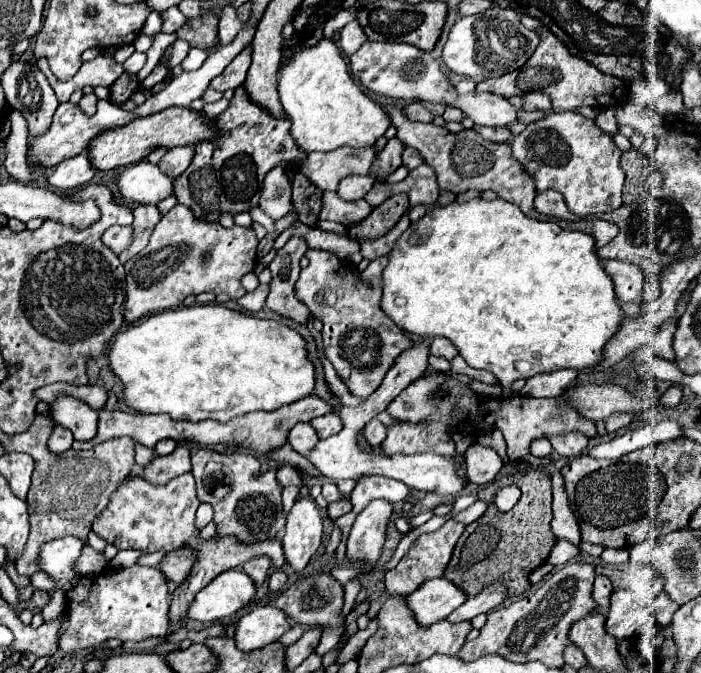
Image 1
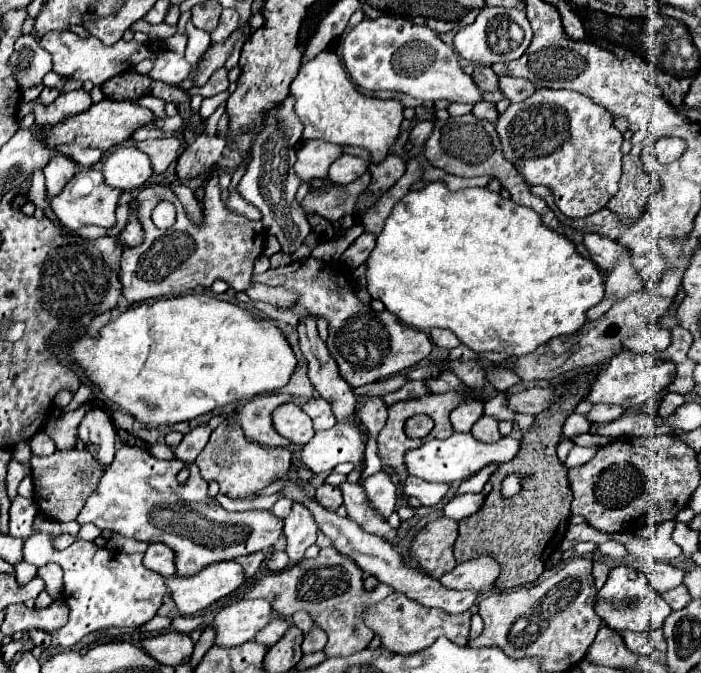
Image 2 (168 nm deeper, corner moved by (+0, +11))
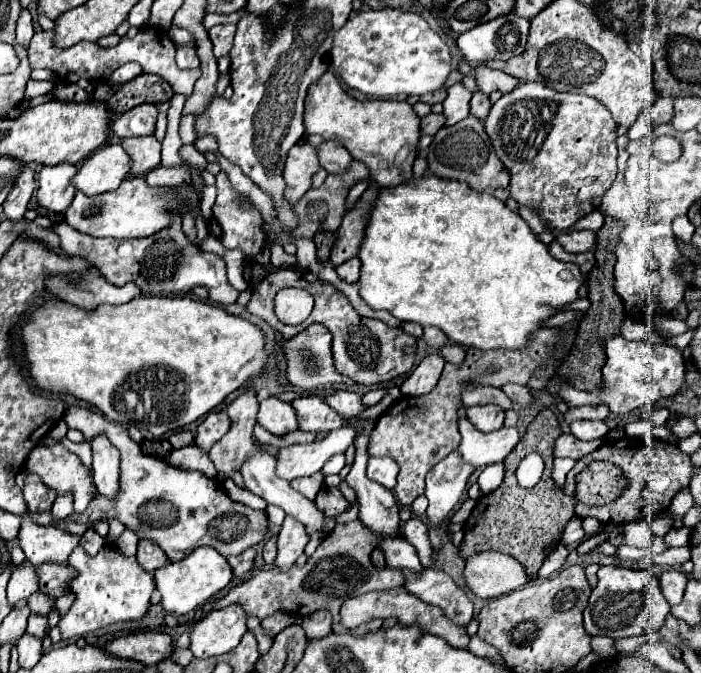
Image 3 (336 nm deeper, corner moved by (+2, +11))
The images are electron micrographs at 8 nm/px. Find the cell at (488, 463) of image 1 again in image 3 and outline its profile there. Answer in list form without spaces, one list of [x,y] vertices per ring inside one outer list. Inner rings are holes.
[[[469,407],[467,409],[467,419],[483,433],[489,431],[497,431],[503,427],[503,419],[505,419],[505,411],[497,409],[497,407]]]

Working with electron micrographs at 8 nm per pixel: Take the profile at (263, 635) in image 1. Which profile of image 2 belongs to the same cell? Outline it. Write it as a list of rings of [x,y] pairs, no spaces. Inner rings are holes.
[[[263,599],[253,601],[235,601],[223,607],[213,617],[213,631],[215,641],[213,645],[219,647],[239,647],[251,641],[273,617],[271,605]]]

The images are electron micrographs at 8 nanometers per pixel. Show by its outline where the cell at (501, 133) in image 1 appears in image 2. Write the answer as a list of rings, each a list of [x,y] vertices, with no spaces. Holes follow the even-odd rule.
[[[487,101],[475,103],[475,105],[473,105],[473,115],[479,117],[479,119],[487,119],[487,121],[491,121],[491,123],[495,123],[497,117],[499,117],[495,105],[493,105],[493,103],[487,103]]]

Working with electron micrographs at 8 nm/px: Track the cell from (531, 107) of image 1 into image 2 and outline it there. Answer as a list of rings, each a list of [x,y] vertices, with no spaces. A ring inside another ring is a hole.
[[[499,77],[499,91],[511,101],[525,101],[533,91],[533,83],[525,79],[515,79],[515,77]]]

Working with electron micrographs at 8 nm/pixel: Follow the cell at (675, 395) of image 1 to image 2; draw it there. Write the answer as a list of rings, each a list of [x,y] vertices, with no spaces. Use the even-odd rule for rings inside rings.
[[[667,393],[667,395],[663,397],[663,403],[661,403],[657,415],[659,415],[659,417],[669,417],[669,415],[675,413],[675,409],[679,409],[683,403],[685,403],[685,397],[683,397],[683,395],[679,395],[679,393]]]

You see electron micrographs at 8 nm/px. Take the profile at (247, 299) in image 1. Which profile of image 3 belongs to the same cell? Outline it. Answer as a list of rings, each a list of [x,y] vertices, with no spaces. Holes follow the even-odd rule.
[[[277,269],[273,273],[269,273],[259,285],[255,285],[251,299],[247,303],[247,309],[253,315],[265,319],[285,339],[295,337],[305,327],[309,327],[309,323],[325,325],[329,329],[329,333],[333,335],[333,363],[335,363],[337,373],[353,379],[355,383],[359,381],[361,385],[377,385],[377,383],[391,381],[391,379],[407,373],[415,363],[415,337],[413,335],[407,335],[403,329],[389,327],[379,319],[369,319],[369,317],[357,315],[357,311],[351,307],[351,303],[347,301],[347,297],[341,291],[337,291],[331,283],[325,283],[325,281],[317,279],[313,273],[303,271],[303,269]],[[283,287],[299,287],[299,289],[309,291],[315,297],[315,307],[313,307],[311,315],[299,325],[285,325],[273,313],[273,297],[275,297],[277,289],[283,289]]]

